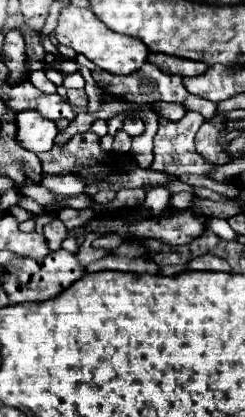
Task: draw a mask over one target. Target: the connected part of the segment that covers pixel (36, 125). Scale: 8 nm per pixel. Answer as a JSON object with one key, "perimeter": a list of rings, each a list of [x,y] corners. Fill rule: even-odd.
{"perimeter":[[[25,110],[17,114],[17,140],[35,154],[51,150],[57,134],[57,124],[43,118],[37,110]]]}

